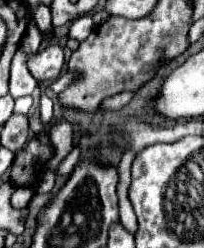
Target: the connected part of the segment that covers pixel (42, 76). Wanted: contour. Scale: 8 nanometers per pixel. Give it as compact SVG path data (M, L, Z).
M51 44L35 54L29 54L29 58L27 58L27 68L37 82L59 78L63 64L65 64L63 62L63 48L57 44Z

